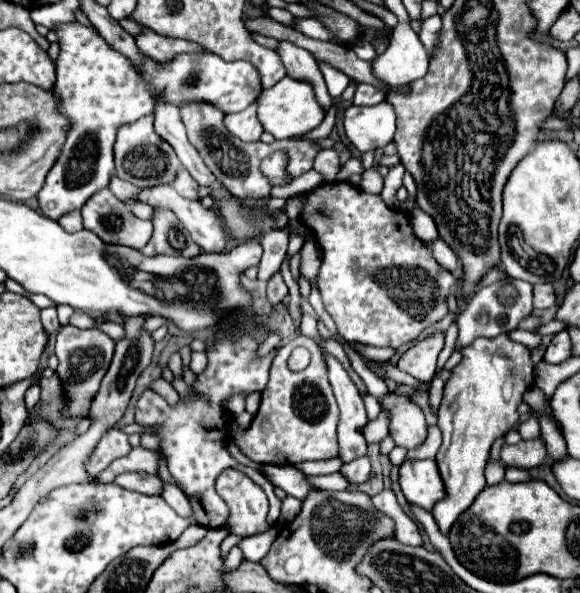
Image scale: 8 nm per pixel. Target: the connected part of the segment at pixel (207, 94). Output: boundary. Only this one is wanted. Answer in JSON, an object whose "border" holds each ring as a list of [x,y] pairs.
{"border":[[[66,22],[66,24],[56,24],[52,30],[56,32],[58,44],[60,44],[60,54],[56,58],[58,78],[54,84],[54,92],[58,98],[62,98],[58,112],[70,120],[70,130],[68,130],[66,142],[64,142],[64,148],[62,148],[60,156],[56,158],[56,164],[48,172],[42,192],[38,194],[42,212],[52,220],[58,220],[66,212],[82,208],[84,202],[92,194],[96,194],[98,190],[102,190],[110,184],[110,178],[114,174],[112,146],[114,146],[116,132],[124,124],[130,124],[130,122],[136,122],[138,118],[154,114],[156,92],[164,92],[164,100],[168,100],[168,104],[176,104],[178,108],[180,108],[180,104],[190,104],[190,102],[204,104],[206,102],[206,104],[216,104],[216,108],[220,108],[224,114],[242,112],[262,92],[260,74],[256,72],[256,68],[252,68],[252,64],[226,62],[208,50],[182,52],[180,56],[174,56],[172,60],[168,60],[168,64],[160,64],[160,62],[152,60],[150,56],[144,56],[144,64],[140,64],[142,68],[136,68],[132,64],[132,60],[128,60],[124,54],[114,50],[92,26],[84,26],[80,22]]]}

